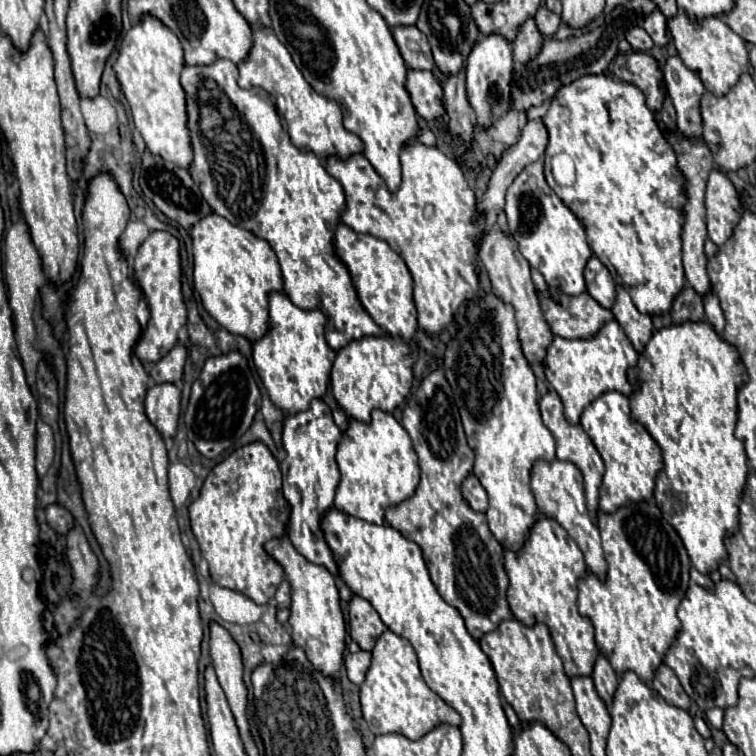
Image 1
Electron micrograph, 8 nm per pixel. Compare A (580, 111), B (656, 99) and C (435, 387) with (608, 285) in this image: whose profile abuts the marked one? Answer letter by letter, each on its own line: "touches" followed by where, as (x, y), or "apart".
A: touches (606, 267)
B: apart
C: apart

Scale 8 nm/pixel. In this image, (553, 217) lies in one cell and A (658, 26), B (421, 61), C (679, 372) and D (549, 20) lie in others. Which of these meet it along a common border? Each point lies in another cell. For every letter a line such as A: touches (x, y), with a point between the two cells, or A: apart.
A: apart
B: apart
C: apart
D: apart

